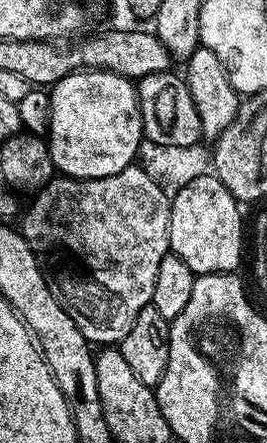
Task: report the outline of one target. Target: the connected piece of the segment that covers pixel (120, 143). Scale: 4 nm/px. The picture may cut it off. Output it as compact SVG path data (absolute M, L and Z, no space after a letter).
M79 70L76 74L65 76L60 82L50 87L50 114L48 116L47 131L45 133L45 141L49 148L49 156L53 160L56 171L60 175L68 178L104 178L105 176L113 176L117 172L121 172L125 167L132 165L136 161L135 158L139 154L139 145L144 145L143 137L143 121L141 120L141 112L139 111L139 96L137 86L130 78L123 78L119 74L114 74L112 70Z

